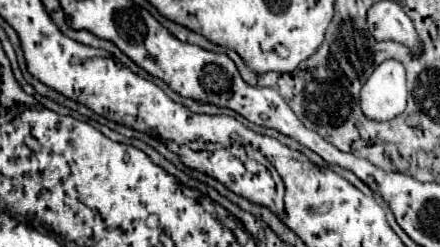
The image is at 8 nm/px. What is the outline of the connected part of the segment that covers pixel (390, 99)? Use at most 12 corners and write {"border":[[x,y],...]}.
{"border":[[379,65],[361,89],[367,119],[389,121],[405,111],[407,87],[395,65]]}

